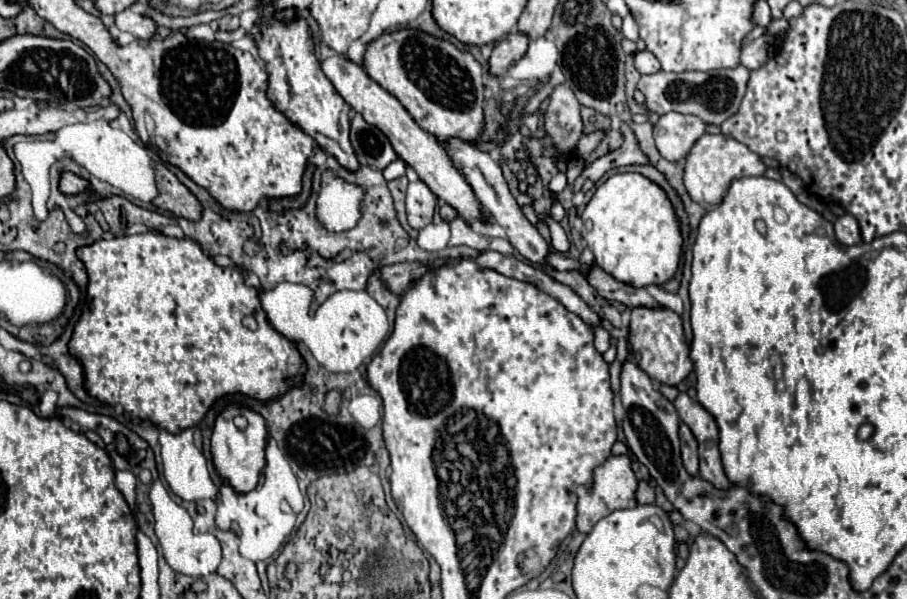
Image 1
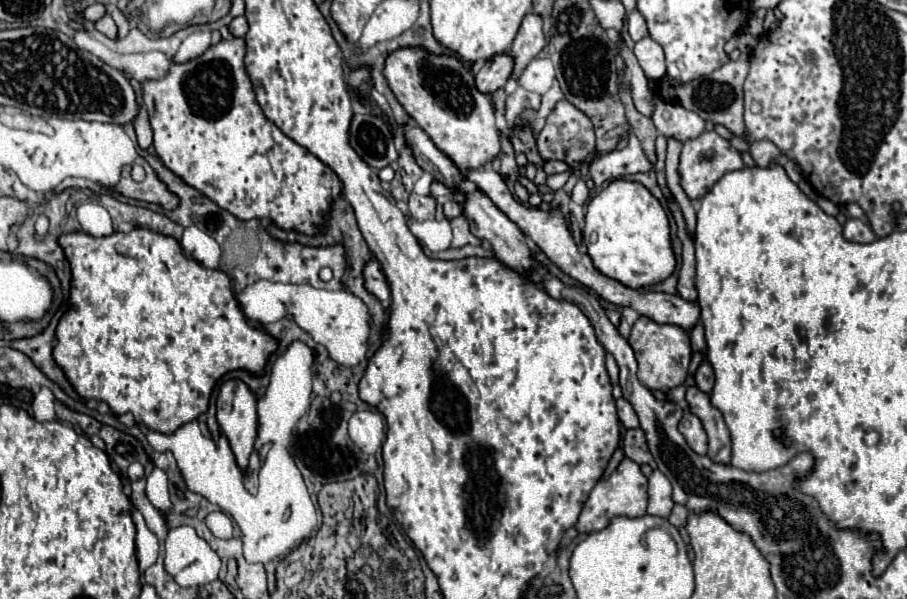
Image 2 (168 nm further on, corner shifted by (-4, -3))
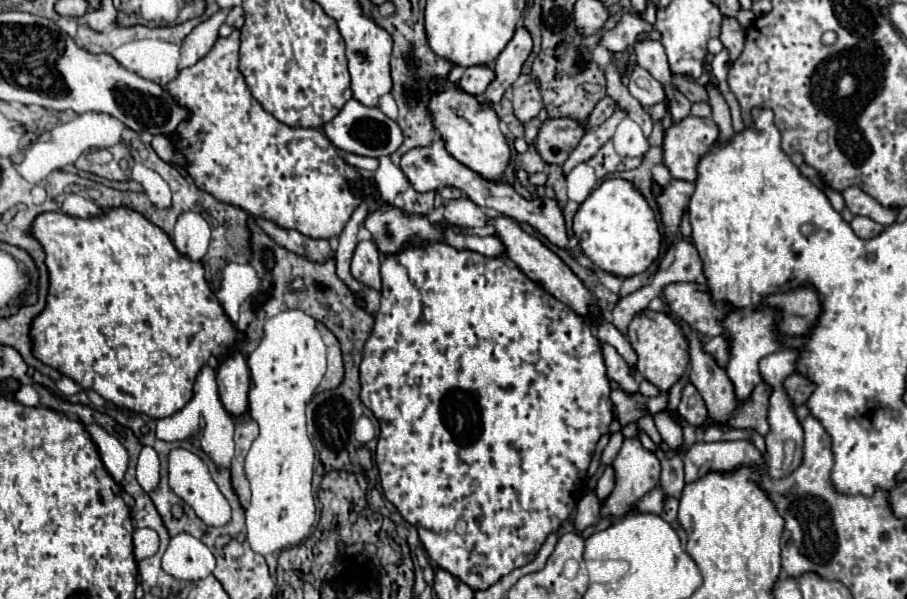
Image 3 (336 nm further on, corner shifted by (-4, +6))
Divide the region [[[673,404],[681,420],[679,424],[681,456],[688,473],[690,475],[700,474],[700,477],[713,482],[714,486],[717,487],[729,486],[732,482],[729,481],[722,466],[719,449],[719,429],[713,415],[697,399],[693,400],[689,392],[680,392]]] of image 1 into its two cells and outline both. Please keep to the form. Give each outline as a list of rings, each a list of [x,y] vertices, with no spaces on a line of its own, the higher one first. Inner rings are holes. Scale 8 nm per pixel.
[[[689,392],[681,393],[673,401],[680,420],[686,423],[698,440],[699,474],[714,486],[727,487],[729,481],[724,472],[719,449],[719,429],[713,415],[697,399],[693,400]]]
[[[686,423],[679,424],[679,437],[681,440],[681,456],[683,464],[690,475],[699,474],[698,440],[692,434]]]

